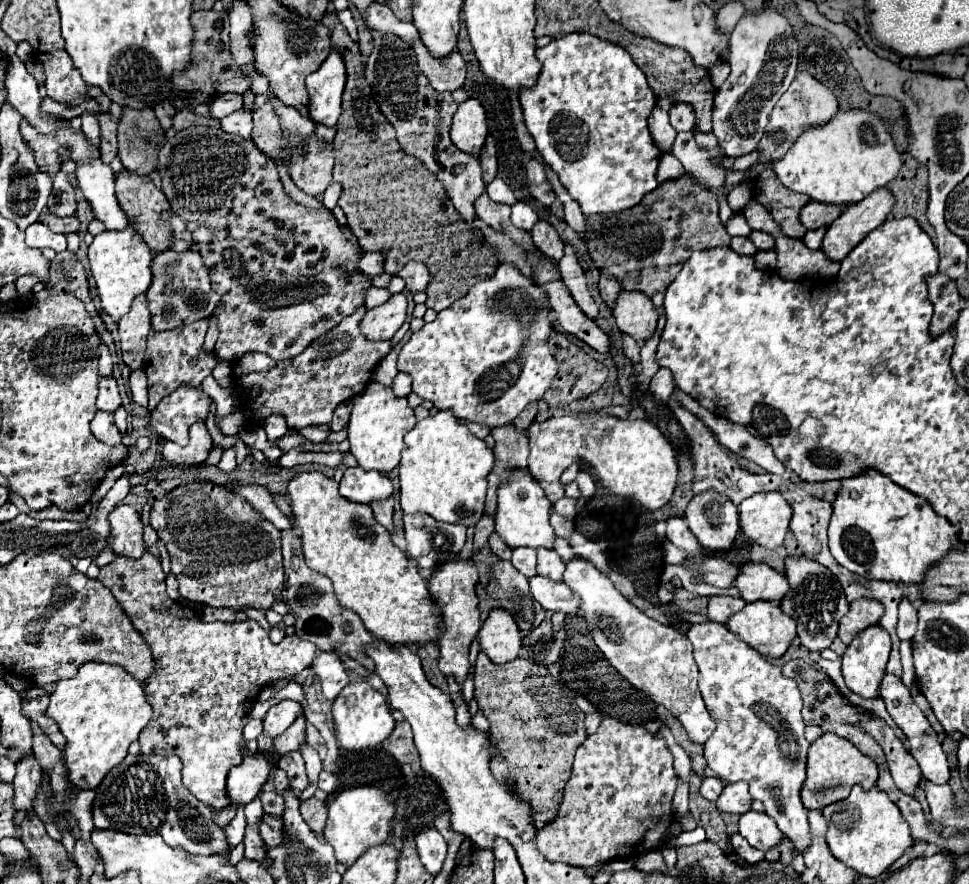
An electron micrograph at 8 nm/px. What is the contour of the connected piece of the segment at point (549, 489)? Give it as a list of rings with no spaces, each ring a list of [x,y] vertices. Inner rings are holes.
[[[543,482],[543,484],[541,484],[541,488],[545,490],[545,494],[547,494],[547,498],[549,498],[551,502],[557,502],[559,498],[563,498],[563,496],[565,496],[565,488],[563,488],[563,484],[561,484],[561,482],[553,482],[553,484]]]

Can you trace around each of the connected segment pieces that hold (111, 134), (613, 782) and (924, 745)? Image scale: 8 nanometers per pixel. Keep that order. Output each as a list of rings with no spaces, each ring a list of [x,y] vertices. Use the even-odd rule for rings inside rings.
[[[95,114],[101,128],[101,158],[110,164],[117,156],[117,122],[109,114]]]
[[[605,716],[599,730],[579,746],[559,816],[537,832],[535,844],[549,862],[565,862],[579,868],[591,868],[615,858],[635,860],[649,850],[661,848],[663,836],[675,818],[671,810],[675,788],[677,774],[673,768],[673,754],[665,738],[659,732],[647,732],[641,724],[623,724]]]
[[[887,674],[881,682],[881,688],[879,688],[879,696],[883,698],[885,706],[887,706],[887,712],[891,714],[891,718],[895,720],[895,724],[903,730],[907,742],[909,742],[909,752],[915,756],[915,760],[919,762],[921,770],[923,770],[923,776],[933,782],[933,784],[947,784],[949,782],[949,762],[947,762],[947,756],[937,740],[937,734],[935,730],[931,728],[929,720],[925,718],[925,714],[917,708],[917,704],[913,702],[907,686],[901,682],[899,676],[893,676],[893,674]]]

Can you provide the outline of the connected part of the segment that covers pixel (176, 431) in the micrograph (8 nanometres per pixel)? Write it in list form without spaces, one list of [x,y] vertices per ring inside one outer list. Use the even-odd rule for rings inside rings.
[[[181,386],[163,398],[151,412],[149,430],[163,440],[171,440],[183,446],[189,442],[189,428],[197,420],[207,420],[209,406],[211,398],[203,392],[201,386]]]

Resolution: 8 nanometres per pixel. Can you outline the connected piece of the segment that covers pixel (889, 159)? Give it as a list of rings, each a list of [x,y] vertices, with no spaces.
[[[839,110],[833,120],[819,128],[809,128],[795,144],[793,148],[773,164],[773,172],[793,192],[807,194],[811,200],[821,202],[821,204],[839,204],[839,206],[849,206],[855,202],[861,202],[865,196],[869,196],[877,188],[885,188],[891,180],[899,176],[901,170],[901,160],[899,152],[895,150],[893,138],[887,132],[885,124],[881,118],[867,110]]]

